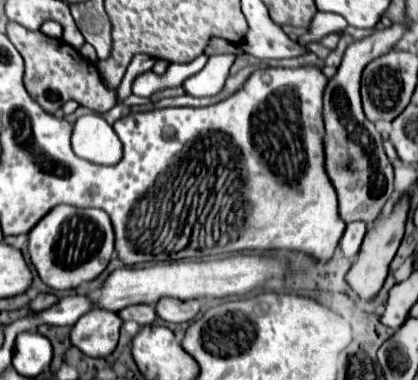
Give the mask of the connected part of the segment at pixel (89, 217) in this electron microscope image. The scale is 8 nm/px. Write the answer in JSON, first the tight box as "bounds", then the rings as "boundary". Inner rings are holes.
{"bounds":[29,204,113,290],"boundary":[[[59,204],[29,232],[29,256],[45,284],[55,290],[69,290],[85,280],[95,280],[107,268],[113,254],[113,238],[111,220],[103,210]]]}

